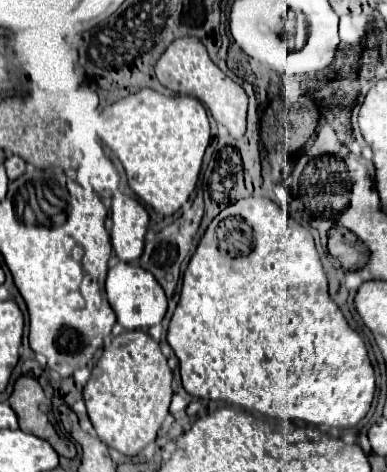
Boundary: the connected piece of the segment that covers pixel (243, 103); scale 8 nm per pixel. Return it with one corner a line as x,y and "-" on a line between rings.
178,38
166,54
156,62
154,66
158,80
180,94
190,94
204,102
214,114
214,120
224,124
230,132
234,132
234,138
242,138
246,132
246,108
248,108
248,96
240,84
236,84
232,78
228,78
208,56
206,46
198,42
198,38

